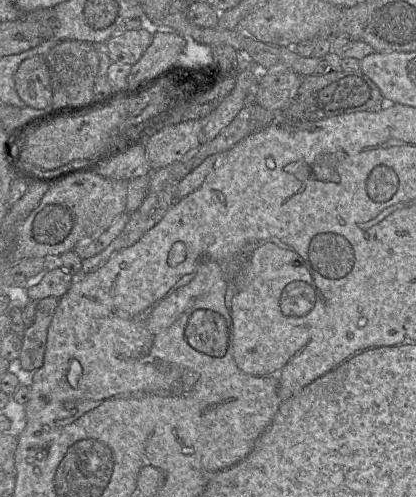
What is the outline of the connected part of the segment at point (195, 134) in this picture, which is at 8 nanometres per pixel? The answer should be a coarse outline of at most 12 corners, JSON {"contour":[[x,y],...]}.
{"contour":[[203,120],[163,126],[144,144],[152,170],[201,145]]}

